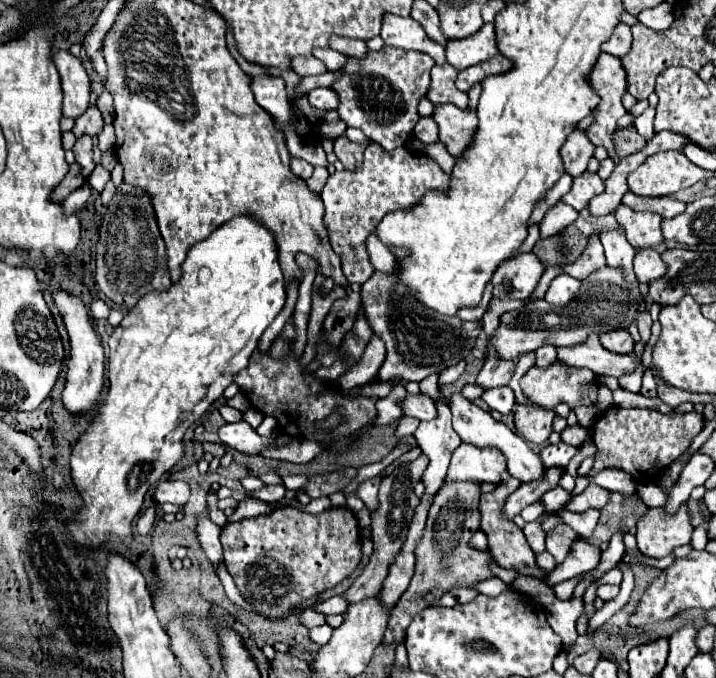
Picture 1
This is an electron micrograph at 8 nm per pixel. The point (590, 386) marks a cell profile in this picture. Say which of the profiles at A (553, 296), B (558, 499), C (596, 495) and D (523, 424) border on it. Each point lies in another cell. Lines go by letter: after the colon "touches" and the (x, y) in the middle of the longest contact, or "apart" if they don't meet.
A: apart
B: apart
C: apart
D: touches (545, 407)

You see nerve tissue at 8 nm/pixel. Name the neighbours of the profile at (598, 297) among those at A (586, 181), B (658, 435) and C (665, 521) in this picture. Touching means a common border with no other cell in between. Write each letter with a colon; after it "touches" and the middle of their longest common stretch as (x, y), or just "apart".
A: apart
B: apart
C: apart

